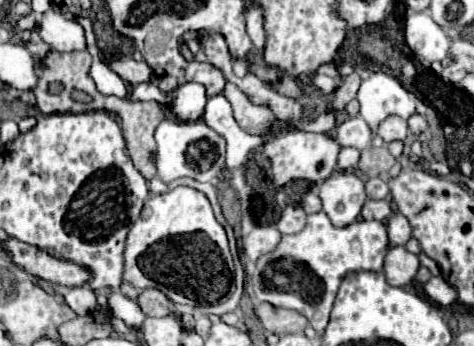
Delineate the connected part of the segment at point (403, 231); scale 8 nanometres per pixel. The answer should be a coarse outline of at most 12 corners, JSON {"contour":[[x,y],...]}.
{"contour":[[400,213],[388,219],[392,245],[406,245],[412,237],[410,223]]}

